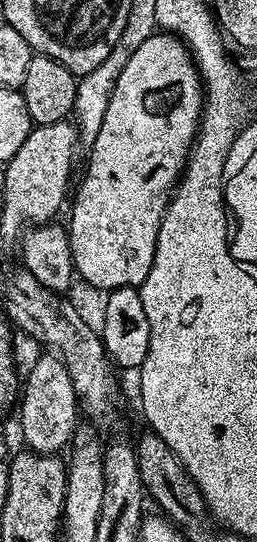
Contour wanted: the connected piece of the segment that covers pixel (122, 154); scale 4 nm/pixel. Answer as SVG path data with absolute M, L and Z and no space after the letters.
M176 34L147 38L141 47L141 52L145 54L133 56L127 66L123 66L123 74L119 74L115 94L111 94L111 103L103 117L103 126L88 149L89 169L81 185L78 188L76 185L71 200L73 213L67 219L67 231L73 271L93 288L140 289L151 270L161 219L169 205L169 197L173 195L177 181L189 162L189 153L199 135L197 123L201 120L201 107L207 99L203 91L202 73L197 71L195 56L188 51L192 52L184 39Z

